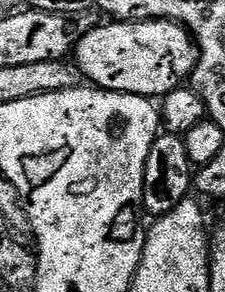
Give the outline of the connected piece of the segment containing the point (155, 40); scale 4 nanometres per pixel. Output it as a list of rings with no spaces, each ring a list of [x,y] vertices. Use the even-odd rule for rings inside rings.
[[[119,20],[98,23],[77,42],[75,67],[90,85],[104,92],[122,92],[150,98],[164,98],[192,77],[199,55],[196,43],[185,25],[173,20]]]

